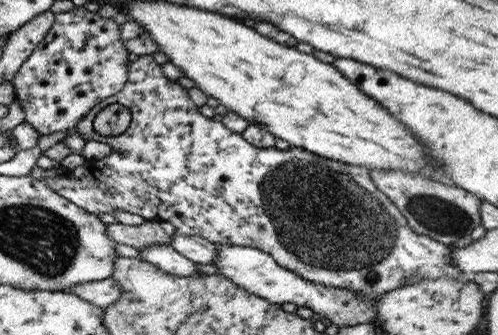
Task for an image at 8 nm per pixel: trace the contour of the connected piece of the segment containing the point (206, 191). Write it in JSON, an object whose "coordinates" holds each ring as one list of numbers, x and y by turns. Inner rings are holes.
{"coordinates":[[152,54,141,55,129,62,126,83,118,92,94,105,68,131,68,134,78,133,84,141,93,139,110,145,112,150,108,155,86,165,94,177,80,177,78,187,74,187,75,182,66,181,64,185,70,189,60,189,60,176,42,179,48,189,88,213,128,211,146,221,168,221,174,227,173,235,198,236,217,245,259,249,303,280,354,290,363,299,377,297,418,280,438,277,470,279,450,263,450,246,410,229,390,199,374,187,366,167,318,157,298,147,279,150,274,146,257,148,250,145,239,133,232,133,224,124,201,115,189,99,187,89,166,78],[114,103,130,110,128,127,112,137,96,133,92,125,94,116,105,105]]}

